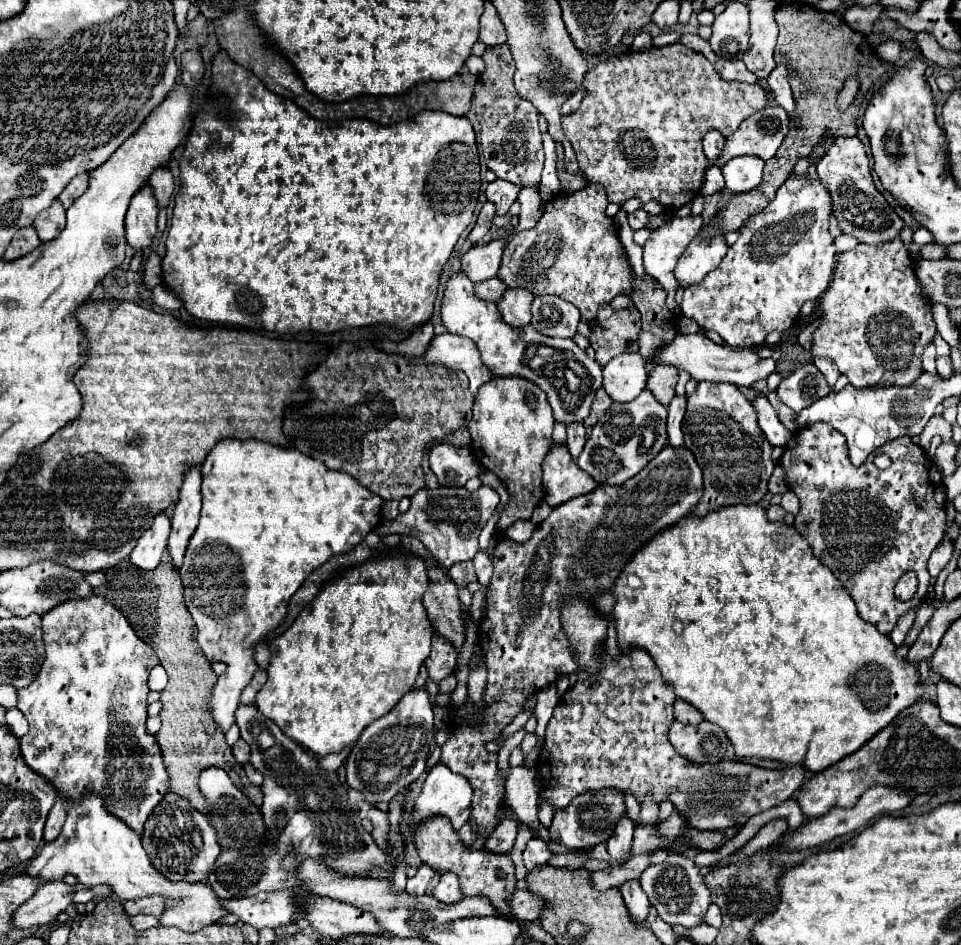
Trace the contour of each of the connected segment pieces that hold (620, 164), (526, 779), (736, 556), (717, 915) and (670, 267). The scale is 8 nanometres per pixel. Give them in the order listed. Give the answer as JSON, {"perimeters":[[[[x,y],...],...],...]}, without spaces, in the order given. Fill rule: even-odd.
{"perimeters":[[[[674,43],[674,45],[666,45],[666,47],[652,47],[652,49],[646,49],[646,51],[624,51],[624,53],[630,53],[630,55],[620,55],[620,57],[610,57],[606,63],[600,63],[598,67],[590,69],[586,73],[586,91],[588,95],[582,99],[580,107],[572,113],[572,115],[564,115],[562,117],[562,129],[564,129],[564,135],[566,139],[572,143],[576,155],[578,155],[578,165],[580,165],[580,171],[588,177],[590,183],[600,183],[602,187],[606,187],[606,195],[608,195],[608,201],[612,203],[624,203],[632,197],[638,197],[642,199],[644,203],[654,199],[658,203],[662,203],[666,209],[678,209],[686,203],[690,203],[700,187],[702,187],[702,179],[704,179],[704,171],[706,167],[710,165],[710,161],[706,159],[704,151],[702,151],[702,137],[708,129],[720,129],[722,135],[730,135],[748,115],[760,111],[766,107],[766,91],[760,87],[760,85],[746,85],[744,83],[744,91],[740,89],[738,83],[726,83],[724,79],[720,79],[720,75],[714,71],[712,63],[698,51],[690,51],[690,49],[682,49],[680,47],[682,43]]],[[[514,767],[506,779],[506,805],[512,807],[522,823],[534,827],[538,837],[538,795],[540,795],[540,773],[536,767]]],[[[730,505],[730,507],[718,507],[718,509],[710,511],[710,513],[704,515],[704,517],[688,515],[686,519],[682,519],[682,523],[674,523],[674,527],[672,527],[670,531],[662,531],[662,535],[654,535],[654,539],[650,539],[650,543],[646,543],[646,547],[642,547],[642,551],[636,551],[636,553],[634,553],[634,559],[630,559],[630,563],[626,563],[626,567],[622,569],[622,575],[618,575],[618,579],[616,579],[614,587],[610,589],[610,593],[614,595],[614,601],[616,601],[614,607],[612,607],[612,619],[616,621],[618,651],[620,651],[620,653],[630,653],[632,649],[644,649],[644,651],[648,651],[648,655],[654,659],[656,667],[662,671],[662,677],[664,677],[668,683],[672,683],[676,695],[678,695],[680,699],[688,701],[690,705],[694,705],[694,707],[704,715],[706,721],[716,723],[716,725],[728,735],[728,739],[732,741],[734,751],[736,751],[738,757],[764,757],[764,759],[776,759],[776,761],[782,761],[782,763],[788,763],[788,765],[794,765],[794,763],[802,763],[802,761],[804,761],[808,771],[818,773],[818,771],[834,765],[834,763],[840,761],[842,757],[858,751],[868,739],[872,739],[882,727],[886,727],[886,723],[890,723],[902,709],[906,709],[908,705],[912,705],[914,701],[918,701],[918,699],[922,697],[922,687],[920,687],[920,683],[918,683],[918,669],[916,669],[914,665],[906,663],[906,659],[898,659],[898,657],[894,655],[894,649],[896,649],[896,647],[894,647],[894,643],[890,641],[890,637],[878,633],[878,629],[876,629],[874,625],[870,625],[870,623],[866,623],[864,619],[858,617],[856,605],[854,605],[852,597],[850,597],[848,591],[842,587],[842,583],[832,575],[832,571],[830,571],[828,567],[824,567],[824,565],[814,557],[814,553],[810,551],[810,545],[806,543],[806,539],[804,539],[792,525],[786,525],[786,523],[782,523],[782,521],[770,523],[770,521],[766,519],[766,513],[764,513],[764,509],[762,509],[760,505]]],[[[714,903],[710,905],[708,915],[704,915],[704,923],[708,923],[708,925],[720,929],[720,925],[722,925],[722,911],[720,911],[718,905],[714,905]]],[[[688,215],[684,219],[680,217],[674,217],[670,219],[666,225],[658,227],[652,237],[644,243],[644,269],[648,275],[656,277],[658,283],[666,289],[668,293],[668,299],[666,299],[666,305],[672,313],[678,313],[678,305],[674,301],[676,297],[676,291],[678,291],[678,279],[674,279],[674,267],[678,263],[678,259],[682,257],[684,249],[688,247],[688,243],[696,237],[696,233],[702,229],[702,217],[700,215]]]]}

